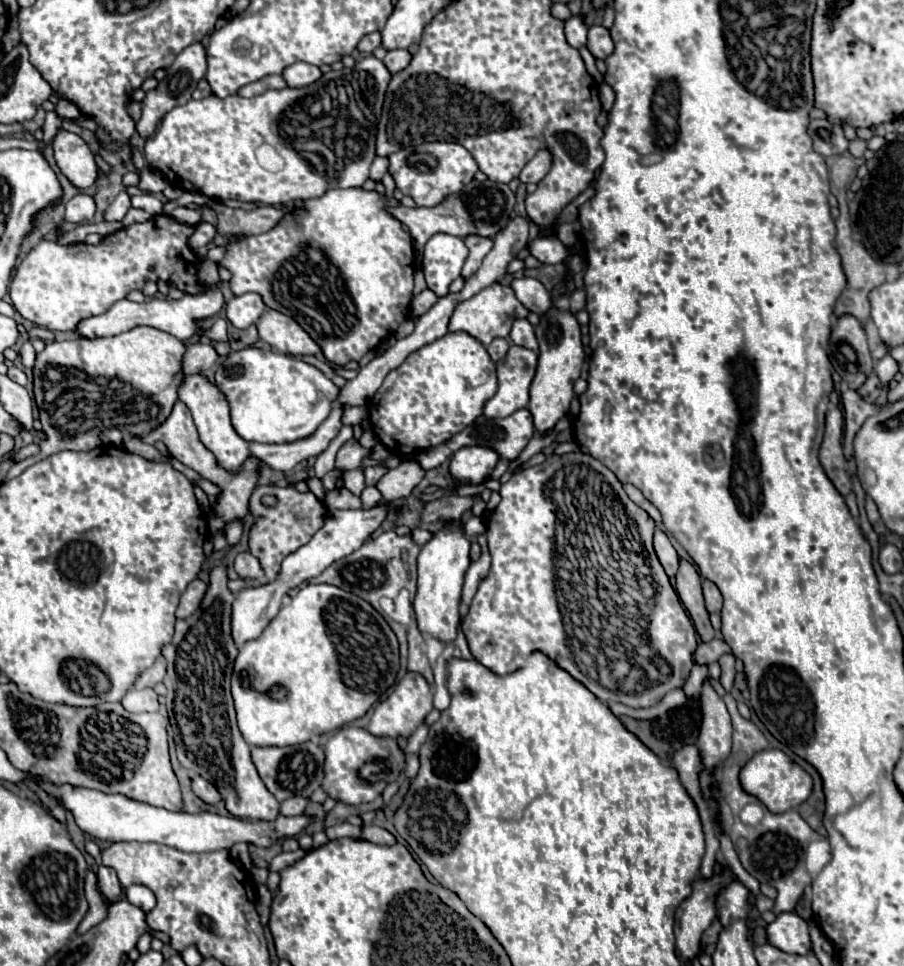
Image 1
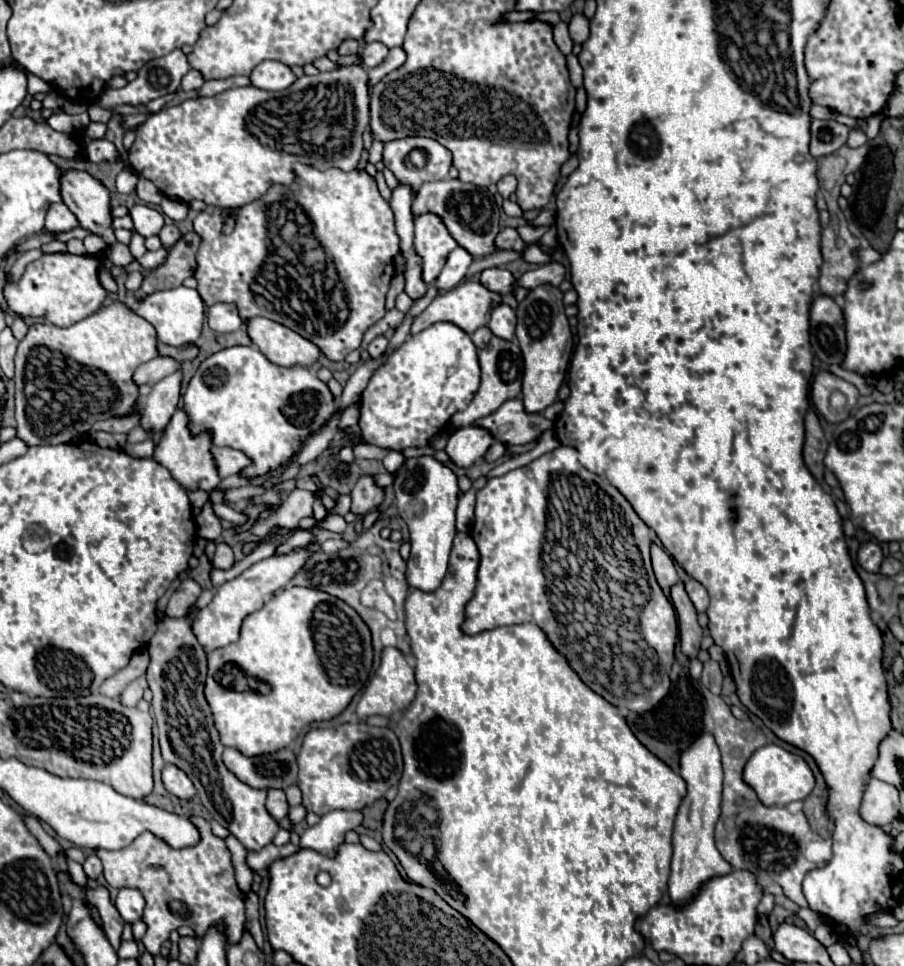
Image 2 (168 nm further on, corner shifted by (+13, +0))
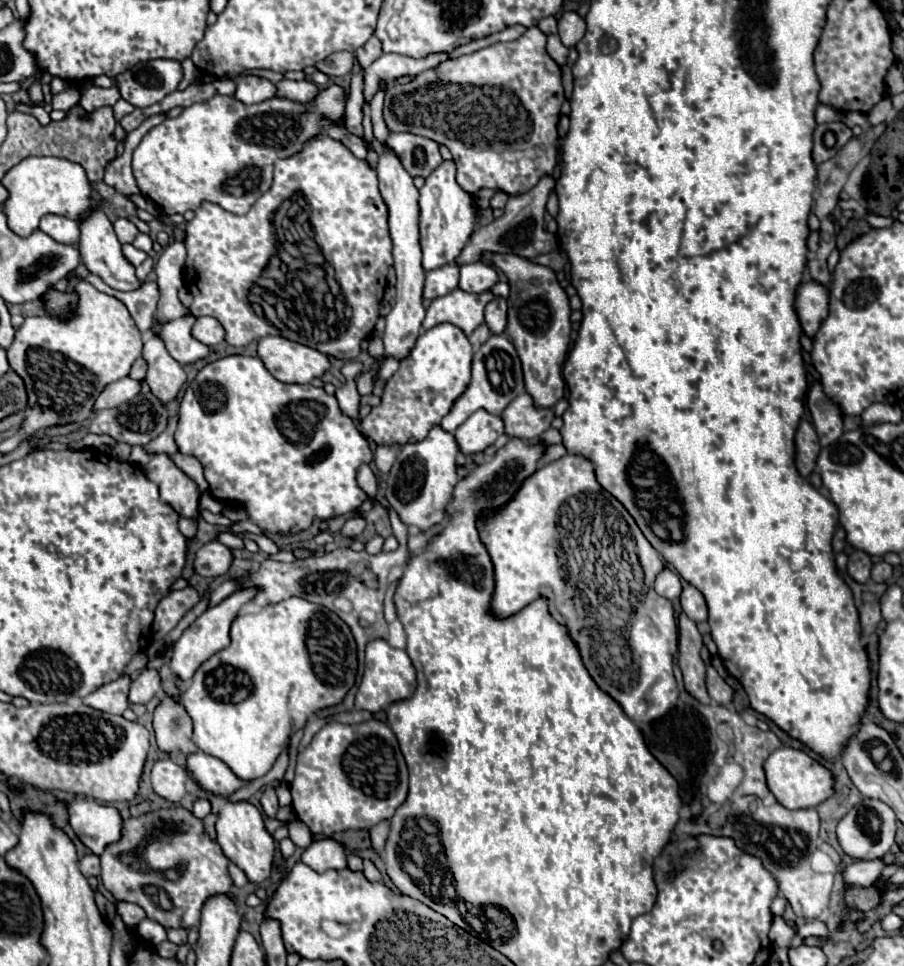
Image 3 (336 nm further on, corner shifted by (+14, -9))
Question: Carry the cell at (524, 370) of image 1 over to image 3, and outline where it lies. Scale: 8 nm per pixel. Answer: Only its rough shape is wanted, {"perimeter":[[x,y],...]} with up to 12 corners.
{"perimeter":[[504,335],[474,353],[472,381],[440,425],[452,433],[478,409],[502,413],[524,391]]}

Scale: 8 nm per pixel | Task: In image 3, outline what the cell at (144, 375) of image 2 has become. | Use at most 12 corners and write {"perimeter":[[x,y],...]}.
{"perimeter":[[124,377],[104,387],[96,409],[118,407],[140,393],[140,383]]}

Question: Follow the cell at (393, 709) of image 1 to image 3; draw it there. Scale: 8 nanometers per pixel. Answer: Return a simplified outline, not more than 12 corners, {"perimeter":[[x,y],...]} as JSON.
{"perimeter":[[366,645],[356,709],[380,711],[416,689],[406,651]]}

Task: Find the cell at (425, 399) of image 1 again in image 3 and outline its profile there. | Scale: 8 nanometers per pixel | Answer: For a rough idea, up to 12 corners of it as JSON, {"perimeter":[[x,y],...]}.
{"perimeter":[[424,331],[360,421],[376,445],[420,441],[470,383],[472,345]]}

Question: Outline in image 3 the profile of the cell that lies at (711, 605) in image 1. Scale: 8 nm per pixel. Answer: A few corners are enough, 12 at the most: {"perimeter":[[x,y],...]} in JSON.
{"perimeter":[[686,585],[682,611],[696,623],[708,619],[704,595]]}

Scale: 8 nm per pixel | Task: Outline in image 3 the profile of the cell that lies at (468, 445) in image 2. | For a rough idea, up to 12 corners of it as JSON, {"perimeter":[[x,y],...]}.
{"perimeter":[[478,409],[456,429],[464,455],[490,447],[504,433],[502,417]]}

